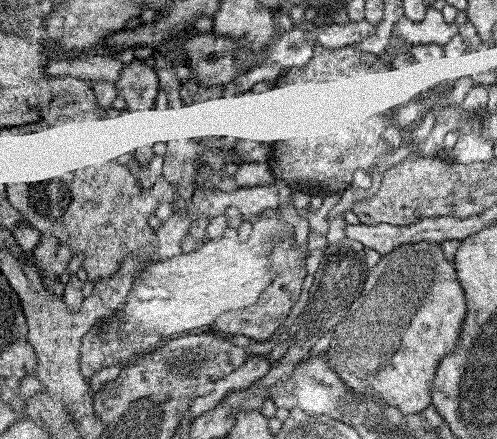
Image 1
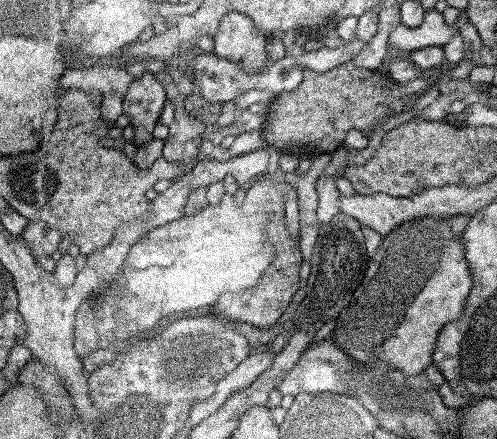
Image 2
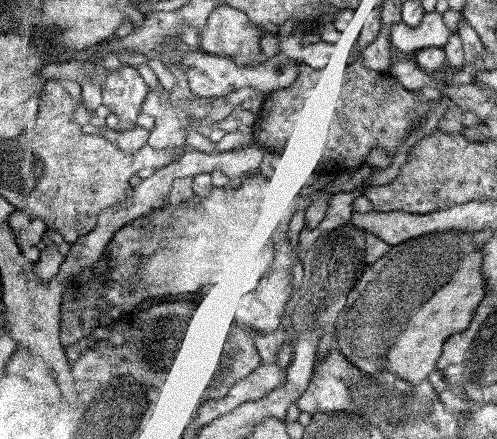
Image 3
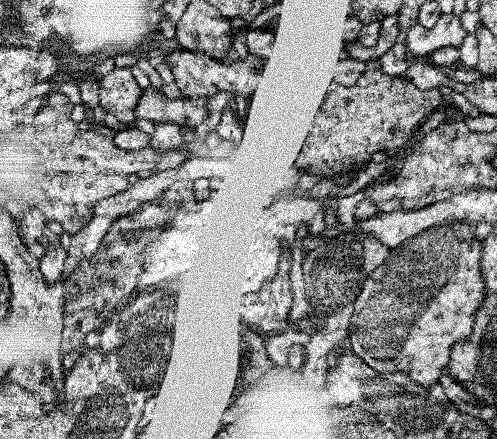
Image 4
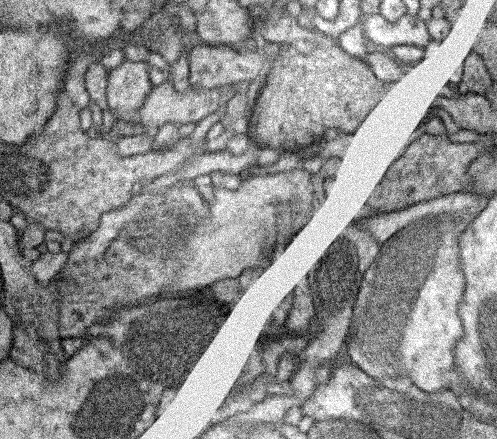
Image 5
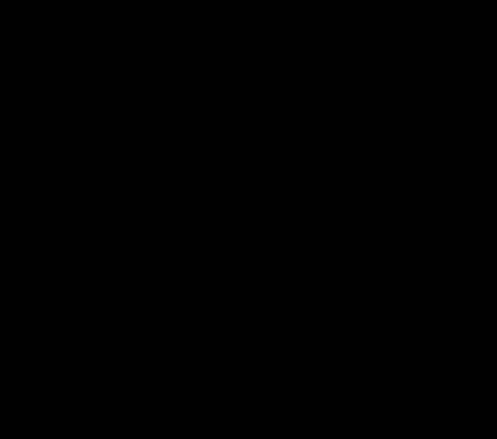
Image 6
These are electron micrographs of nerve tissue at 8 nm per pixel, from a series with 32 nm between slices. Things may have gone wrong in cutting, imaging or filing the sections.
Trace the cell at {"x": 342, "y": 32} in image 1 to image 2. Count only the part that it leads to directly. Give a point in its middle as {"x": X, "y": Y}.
{"x": 323, "y": 60}

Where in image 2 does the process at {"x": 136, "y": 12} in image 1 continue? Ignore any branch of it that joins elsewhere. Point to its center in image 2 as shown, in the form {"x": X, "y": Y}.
{"x": 118, "y": 13}

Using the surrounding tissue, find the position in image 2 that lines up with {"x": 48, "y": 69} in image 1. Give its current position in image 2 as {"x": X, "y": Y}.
{"x": 61, "y": 81}

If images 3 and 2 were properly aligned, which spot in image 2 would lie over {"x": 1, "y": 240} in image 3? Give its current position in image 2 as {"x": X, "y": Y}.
{"x": 15, "y": 251}

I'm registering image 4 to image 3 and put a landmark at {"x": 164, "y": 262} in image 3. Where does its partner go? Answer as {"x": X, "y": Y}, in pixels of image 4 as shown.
{"x": 152, "y": 251}

